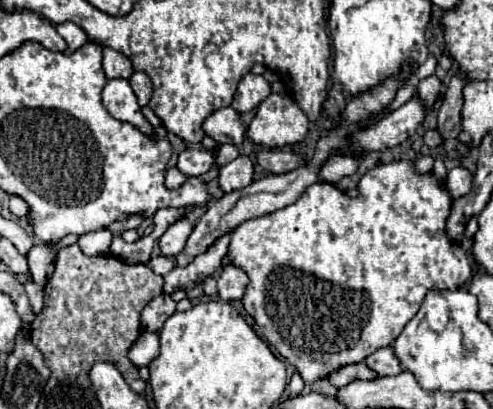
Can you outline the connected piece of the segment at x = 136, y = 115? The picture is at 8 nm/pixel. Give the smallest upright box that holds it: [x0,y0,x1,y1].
[103,79,153,133]

